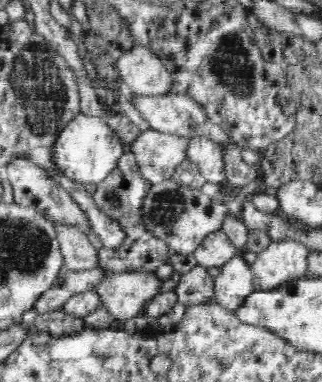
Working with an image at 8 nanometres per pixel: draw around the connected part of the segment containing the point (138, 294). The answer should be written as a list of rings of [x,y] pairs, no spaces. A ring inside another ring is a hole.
[[[115,272],[104,275],[94,292],[100,298],[100,305],[106,307],[112,317],[127,320],[143,313],[148,300],[160,292],[161,280],[153,272]]]

